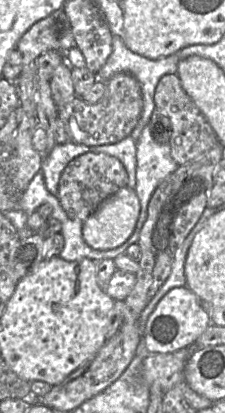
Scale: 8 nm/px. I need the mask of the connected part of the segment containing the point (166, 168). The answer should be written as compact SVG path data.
M149 124L142 130L136 142L136 185L140 193L140 215L135 230L129 238L127 248L136 244L147 219L149 200L157 186L179 165L172 158L169 145L158 144L151 135Z

